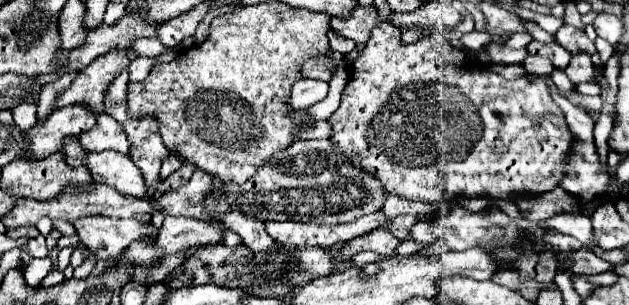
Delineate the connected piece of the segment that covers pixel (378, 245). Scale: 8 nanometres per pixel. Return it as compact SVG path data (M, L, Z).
M376 229L376 231L370 231L362 237L356 237L348 243L344 243L344 247L336 253L336 259L350 261L360 251L374 251L382 257L392 257L398 245L400 245L400 241L388 229Z

